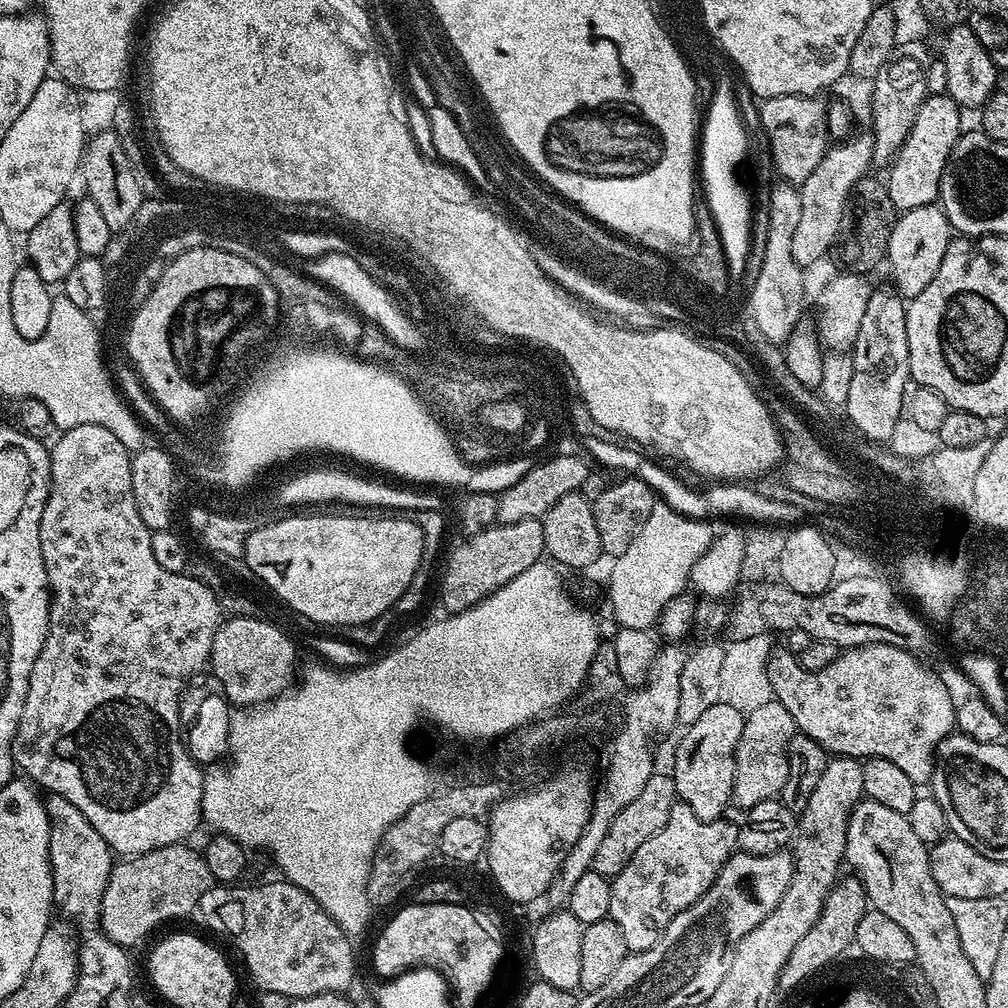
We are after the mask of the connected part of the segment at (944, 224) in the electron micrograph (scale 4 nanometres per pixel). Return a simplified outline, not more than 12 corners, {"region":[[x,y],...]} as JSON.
{"region":[[936,204],[900,212],[886,267],[905,298],[930,286],[954,239]]}

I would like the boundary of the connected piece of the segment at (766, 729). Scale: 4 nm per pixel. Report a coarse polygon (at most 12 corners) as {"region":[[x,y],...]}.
{"region":[[775,698],[745,715],[731,803],[786,786],[794,718]]}

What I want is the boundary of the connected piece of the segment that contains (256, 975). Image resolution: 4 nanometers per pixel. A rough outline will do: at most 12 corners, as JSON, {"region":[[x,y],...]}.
{"region":[[286,879],[214,886],[198,916],[260,992],[347,993],[353,941]]}

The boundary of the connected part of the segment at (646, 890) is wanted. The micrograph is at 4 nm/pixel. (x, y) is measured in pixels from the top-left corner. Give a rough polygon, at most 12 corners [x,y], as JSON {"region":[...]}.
{"region":[[677,802],[622,874],[609,917],[629,953],[718,878],[738,827]]}

